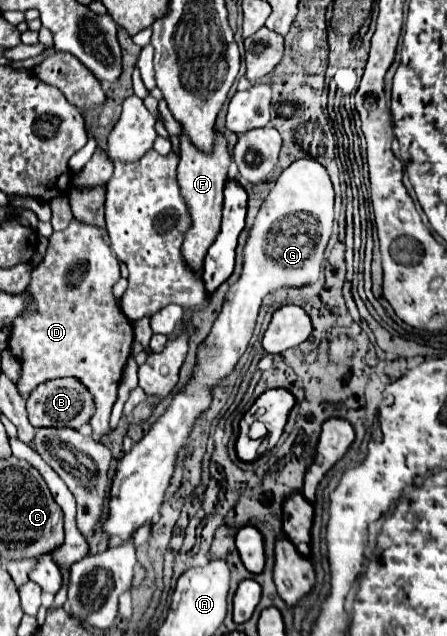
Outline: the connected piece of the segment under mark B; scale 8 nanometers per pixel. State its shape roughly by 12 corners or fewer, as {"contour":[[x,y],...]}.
{"contour":[[53,379],[27,399],[33,427],[83,427],[93,397]]}

